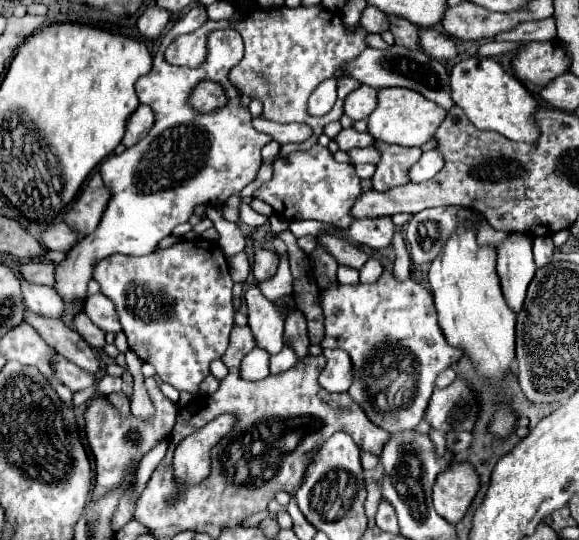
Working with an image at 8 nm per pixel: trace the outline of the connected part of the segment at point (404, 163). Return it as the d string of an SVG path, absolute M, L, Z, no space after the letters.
M375 142L375 146L381 150L381 160L375 170L373 188L377 192L387 192L395 186L407 184L409 182L407 172L419 160L421 150L405 146L389 146L385 142Z

